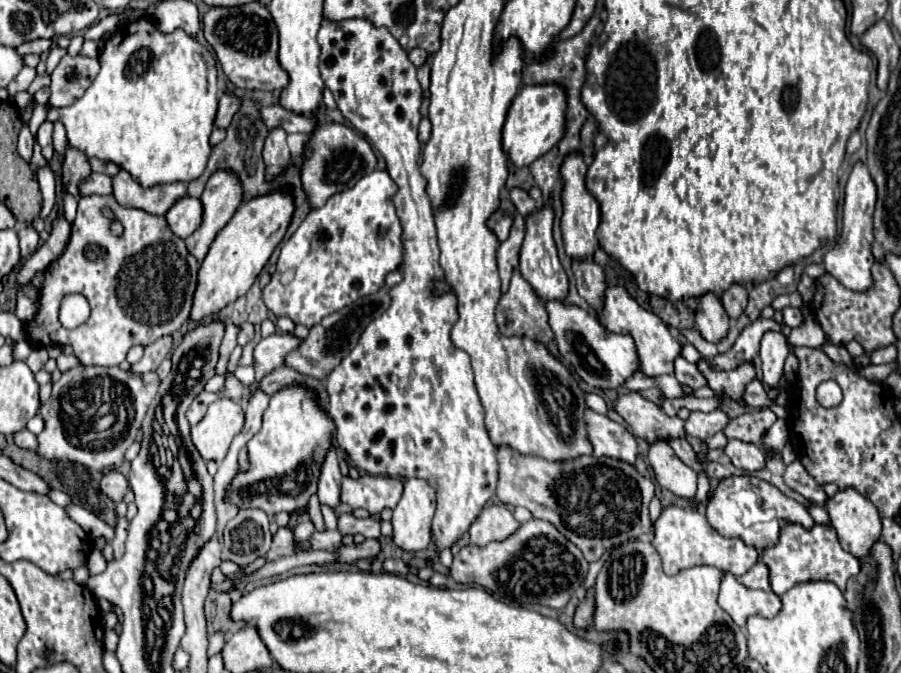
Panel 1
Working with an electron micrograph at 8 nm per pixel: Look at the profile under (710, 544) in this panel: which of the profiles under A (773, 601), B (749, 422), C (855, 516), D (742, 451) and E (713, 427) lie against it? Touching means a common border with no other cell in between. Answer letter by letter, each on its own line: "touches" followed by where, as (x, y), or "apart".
A: touches (731, 573)
B: apart
C: apart
D: apart
E: apart

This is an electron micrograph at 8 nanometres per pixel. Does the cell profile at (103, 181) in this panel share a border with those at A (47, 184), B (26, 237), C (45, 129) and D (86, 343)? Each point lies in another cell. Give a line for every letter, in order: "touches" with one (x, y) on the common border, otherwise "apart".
A: apart
B: apart
C: apart
D: touches (95, 194)

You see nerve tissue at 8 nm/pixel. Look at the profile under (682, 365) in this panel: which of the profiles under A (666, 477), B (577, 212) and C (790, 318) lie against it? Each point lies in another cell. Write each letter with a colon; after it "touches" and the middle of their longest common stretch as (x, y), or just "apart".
A: apart
B: apart
C: apart

